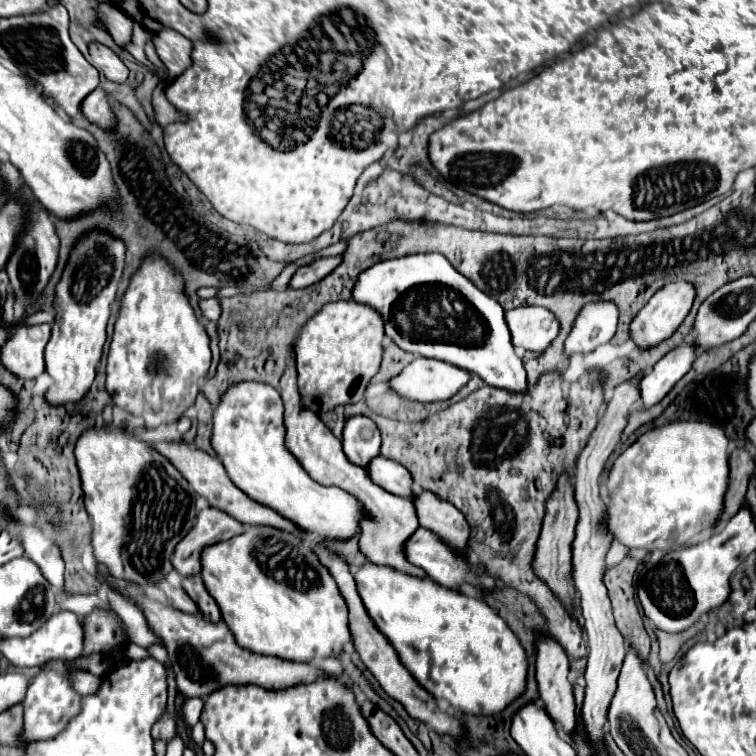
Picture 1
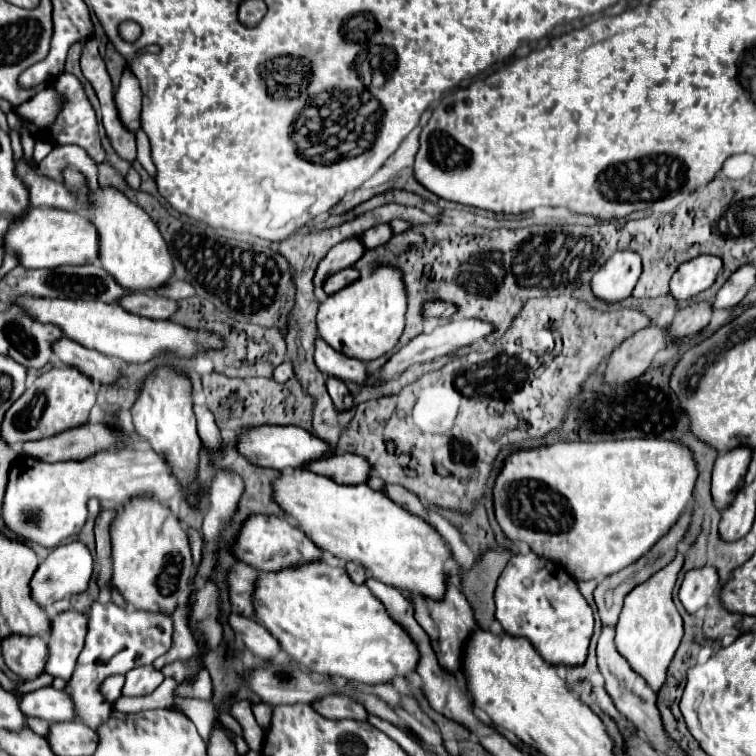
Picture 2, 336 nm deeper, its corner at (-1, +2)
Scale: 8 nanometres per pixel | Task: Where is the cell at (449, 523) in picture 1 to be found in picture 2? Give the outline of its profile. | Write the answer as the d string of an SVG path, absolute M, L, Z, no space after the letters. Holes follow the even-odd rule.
M329 454L319 460L311 460L303 466L315 474L327 476L339 484L361 484L371 474L365 458L357 458L357 454Z

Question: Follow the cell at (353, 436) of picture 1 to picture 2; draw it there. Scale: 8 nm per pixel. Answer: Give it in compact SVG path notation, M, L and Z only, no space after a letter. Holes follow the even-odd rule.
M329 376L327 378L327 382L325 382L325 386L327 386L327 392L329 392L329 396L333 398L333 402L335 402L335 406L337 406L337 410L345 410L347 406L347 396L349 396L349 388L347 388L347 384L345 382L341 382L339 378L335 378L335 376Z

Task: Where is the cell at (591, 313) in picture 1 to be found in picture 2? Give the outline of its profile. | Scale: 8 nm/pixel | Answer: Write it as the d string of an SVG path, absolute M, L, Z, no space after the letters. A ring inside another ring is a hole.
M617 250L593 276L593 294L607 302L631 296L641 276L641 256L633 250Z

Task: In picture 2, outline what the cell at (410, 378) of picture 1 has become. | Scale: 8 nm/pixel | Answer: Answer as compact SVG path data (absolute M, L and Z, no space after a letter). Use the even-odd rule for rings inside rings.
M321 336L315 338L315 364L317 368L327 374L327 376L335 376L341 378L343 382L351 382L351 384L379 384L375 378L371 380L365 372L365 364L357 358L349 358L343 356L341 352L333 350Z

